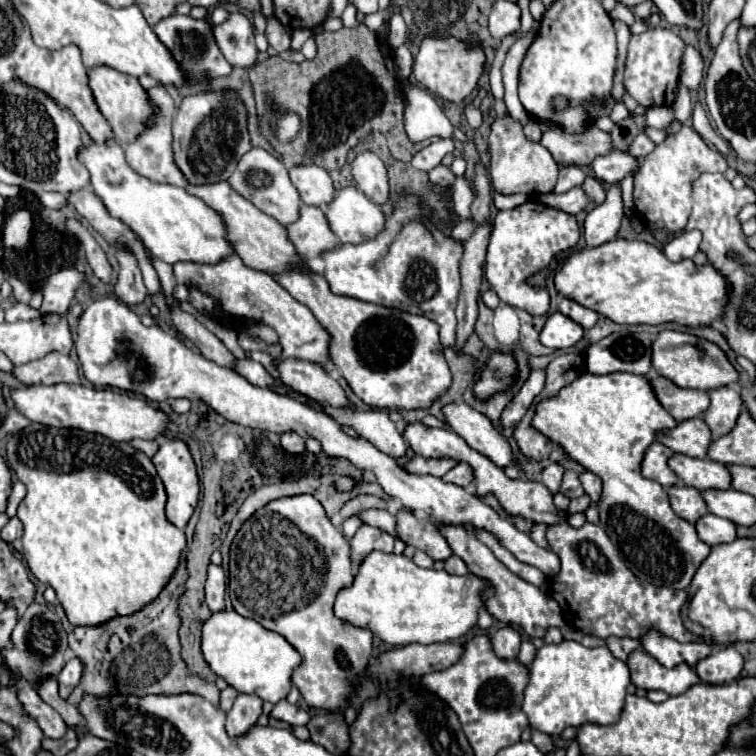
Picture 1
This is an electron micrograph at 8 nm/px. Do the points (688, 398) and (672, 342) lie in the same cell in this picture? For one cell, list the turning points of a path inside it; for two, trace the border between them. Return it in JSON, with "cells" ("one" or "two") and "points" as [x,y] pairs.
{"cells":"two","points":[[653,374],[667,377],[668,380],[673,381],[675,385],[678,385],[680,388],[683,389],[698,389],[699,391],[708,392]]}

